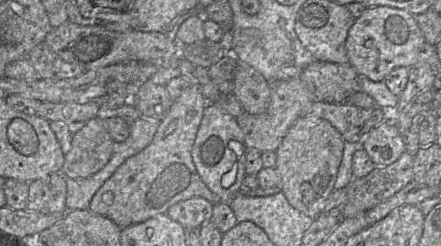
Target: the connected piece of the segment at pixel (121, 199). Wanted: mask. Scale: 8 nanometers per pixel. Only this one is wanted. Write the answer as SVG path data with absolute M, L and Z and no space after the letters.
M195 85L172 100L152 141L119 165L93 195L88 209L111 219L123 229L166 213L173 204L191 197L203 197L213 204L222 202L201 180L192 160L192 146L206 104L203 93Z

